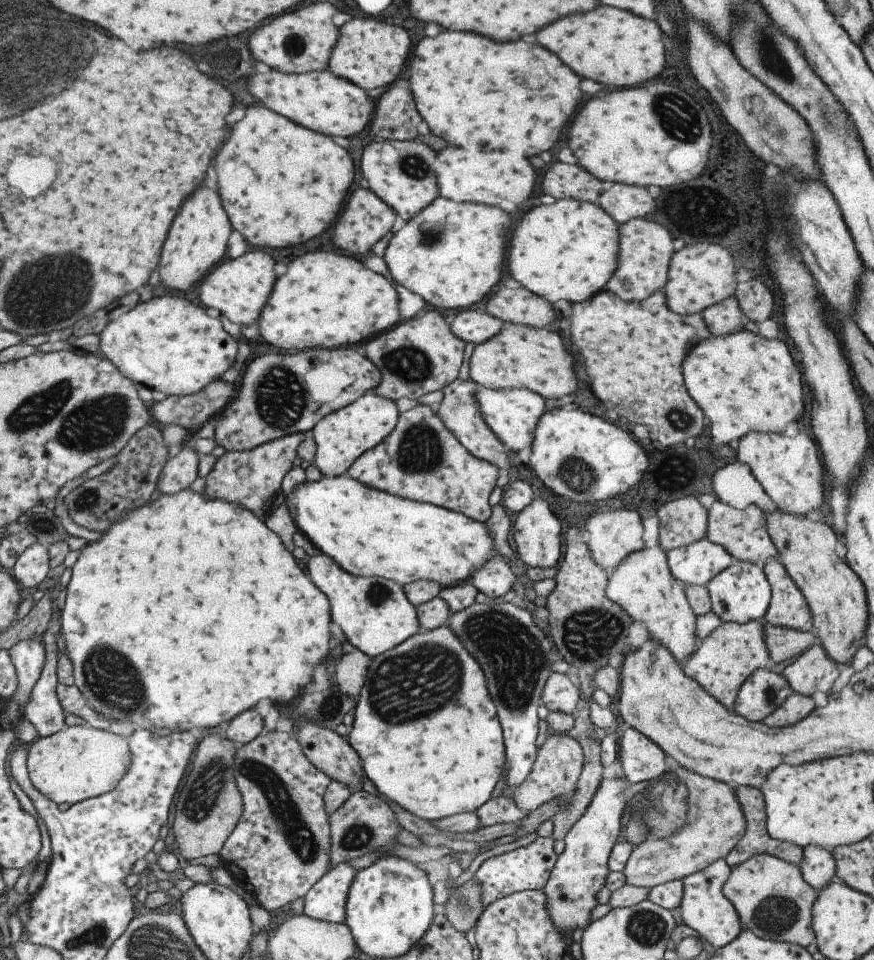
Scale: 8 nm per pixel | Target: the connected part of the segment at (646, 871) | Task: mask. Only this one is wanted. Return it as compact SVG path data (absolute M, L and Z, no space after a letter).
M666 756L666 758L667 770L685 786L687 814L685 814L685 824L667 839L647 838L641 844L633 847L622 871L624 884L637 888L647 888L648 890L669 881L682 880L685 876L703 870L717 860L724 860L730 853L731 848L739 842L745 829L745 820L743 814L741 814L741 808L739 808L739 804L735 800L735 794L733 794L734 788L717 780L699 776L699 774L672 762L669 756Z

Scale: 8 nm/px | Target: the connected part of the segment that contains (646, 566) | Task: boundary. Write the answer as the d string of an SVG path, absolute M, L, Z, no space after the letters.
M659 542L652 547L631 552L625 556L608 576L605 596L623 608L634 622L643 622L651 640L667 648L675 660L685 660L696 646L694 632L695 617L686 597L685 586L675 580L666 564L666 551L661 550Z

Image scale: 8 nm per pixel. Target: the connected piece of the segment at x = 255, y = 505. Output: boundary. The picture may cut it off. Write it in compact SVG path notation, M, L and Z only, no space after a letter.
M296 433L261 444L252 450L225 452L217 458L213 469L205 478L203 500L235 502L264 520L273 508L265 508L265 502L280 492L280 483L285 472L296 464L296 450L305 440L305 433Z

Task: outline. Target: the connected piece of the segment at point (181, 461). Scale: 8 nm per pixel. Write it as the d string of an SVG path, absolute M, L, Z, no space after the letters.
M191 441L181 446L181 450L168 458L157 478L157 490L161 494L175 494L185 488L197 478L199 455L192 447Z

